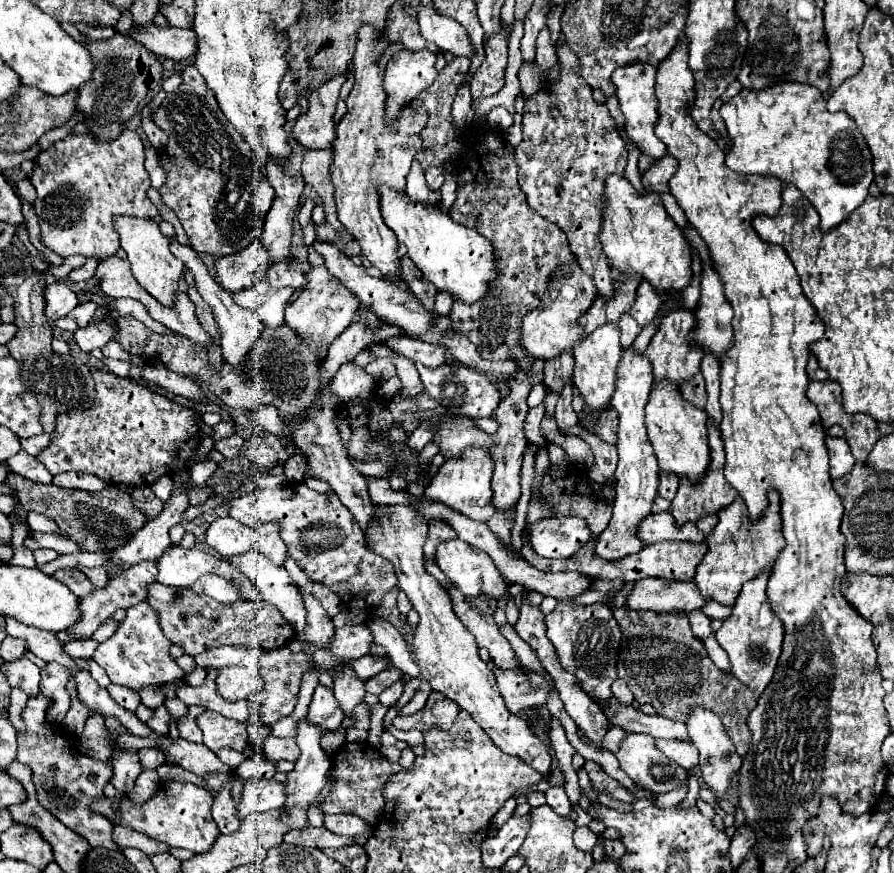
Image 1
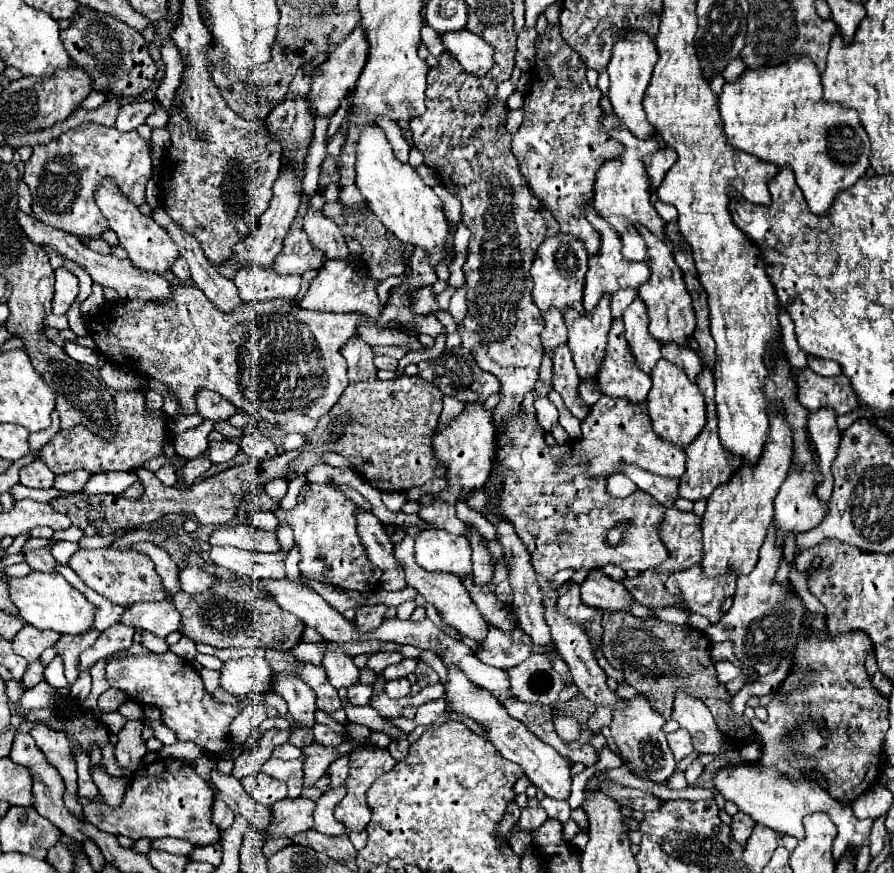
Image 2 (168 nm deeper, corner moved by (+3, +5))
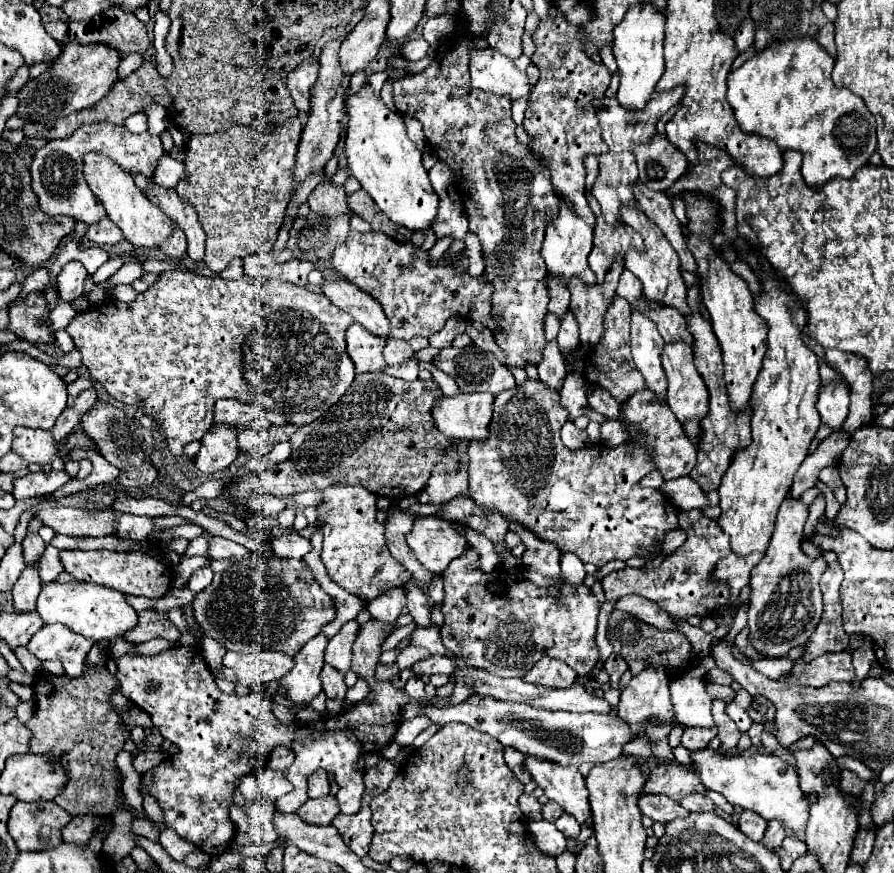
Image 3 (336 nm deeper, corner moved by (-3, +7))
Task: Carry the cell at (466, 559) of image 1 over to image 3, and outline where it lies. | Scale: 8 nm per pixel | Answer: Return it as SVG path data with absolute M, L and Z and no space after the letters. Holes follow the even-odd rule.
M437 516L417 518L413 524L413 530L407 534L407 544L415 552L417 560L433 574L443 574L443 570L449 566L449 562L459 558L459 554L463 554L463 550L467 550L467 540L447 520L437 518Z

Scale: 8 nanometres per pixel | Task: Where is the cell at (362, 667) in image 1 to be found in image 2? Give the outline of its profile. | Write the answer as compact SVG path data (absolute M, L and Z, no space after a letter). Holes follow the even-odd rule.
M377 652L377 654L373 654L373 656L369 658L367 666L369 666L375 674L379 674L379 672L383 672L387 666L397 664L397 662L401 662L401 660L403 660L403 654L401 654L401 652Z

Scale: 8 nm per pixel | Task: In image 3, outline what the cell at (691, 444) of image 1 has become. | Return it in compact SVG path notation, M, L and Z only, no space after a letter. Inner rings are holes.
M685 342L665 344L661 358L663 358L663 370L667 374L667 382L669 382L669 386L667 386L667 404L675 412L677 420L681 424L685 424L689 420L703 420L707 416L709 394L707 394L707 386L703 386L703 378L695 370L691 346L685 344Z

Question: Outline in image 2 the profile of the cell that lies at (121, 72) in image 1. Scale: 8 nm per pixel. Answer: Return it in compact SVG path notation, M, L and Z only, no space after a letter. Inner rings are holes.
M85 8L79 18L75 18L59 38L77 66L89 72L95 90L107 90L107 98L135 98L143 94L155 80L157 66L149 56L143 36L121 20L109 14Z

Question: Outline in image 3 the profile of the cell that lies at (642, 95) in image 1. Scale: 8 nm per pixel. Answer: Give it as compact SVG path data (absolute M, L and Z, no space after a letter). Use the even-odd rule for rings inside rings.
M651 4L633 6L625 18L615 28L613 40L613 56L619 66L621 82L617 90L617 100L627 110L643 110L659 82L665 64L663 64L663 30L665 30L665 14L657 12Z

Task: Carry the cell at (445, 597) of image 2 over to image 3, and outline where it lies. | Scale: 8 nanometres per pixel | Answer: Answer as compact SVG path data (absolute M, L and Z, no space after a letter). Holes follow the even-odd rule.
M401 512L389 514L385 524L385 540L391 554L397 558L397 562L403 564L403 568L411 574L411 578L421 586L429 586L435 576L419 564L413 550L405 542L405 534L411 532L411 526L413 526L413 518L409 514L401 514Z

